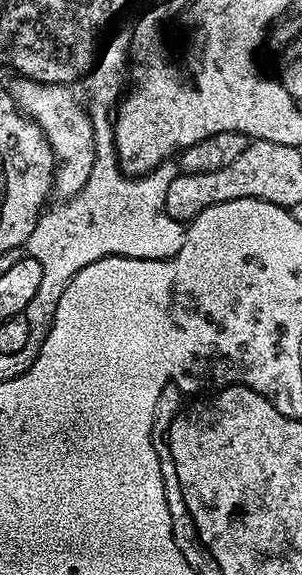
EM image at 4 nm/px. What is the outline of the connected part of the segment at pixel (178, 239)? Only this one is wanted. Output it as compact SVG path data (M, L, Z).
M112 45L108 50L103 50L102 56L96 63L92 72L83 82L84 89L88 92L86 108L92 117L94 127L94 143L96 144L96 158L94 167L90 171L90 179L86 181L86 187L75 197L65 200L64 205L57 209L41 212L34 231L26 242L27 256L38 259L42 263L42 284L34 294L34 299L24 308L23 316L29 318L32 323L33 342L44 340L44 334L50 331L54 323L54 315L58 311L58 303L71 283L72 277L78 271L82 271L90 263L101 261L104 257L137 257L138 259L150 259L162 261L175 257L176 252L184 242L185 226L173 219L171 212L166 208L169 204L168 188L174 183L176 177L181 176L179 164L175 160L165 159L157 169L143 175L129 175L120 167L120 159L116 156L116 131L114 128L114 110L125 92L124 68L129 67L130 61L126 56L125 46Z

